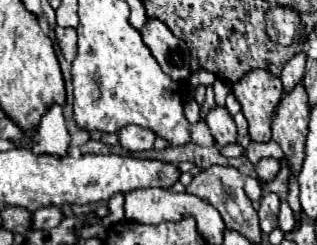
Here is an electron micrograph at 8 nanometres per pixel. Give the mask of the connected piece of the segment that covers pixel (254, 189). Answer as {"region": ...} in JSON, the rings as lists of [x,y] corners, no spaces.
{"region":[[[246,177],[244,191],[246,191],[246,195],[248,195],[252,201],[256,201],[256,199],[260,199],[260,197],[262,197],[262,189],[260,189],[260,183],[258,183],[258,179]]]}

